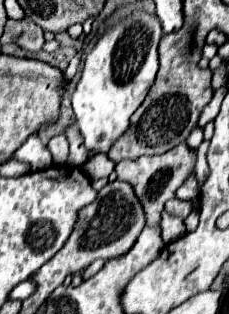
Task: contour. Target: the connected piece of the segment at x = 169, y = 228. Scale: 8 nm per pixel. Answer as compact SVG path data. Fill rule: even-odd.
M164 210L164 214L162 214L162 222L160 222L160 226L162 226L162 240L164 240L166 244L174 242L176 238L180 238L180 236L186 232L186 228L184 228L184 220L178 218L178 216L168 214L166 210Z

